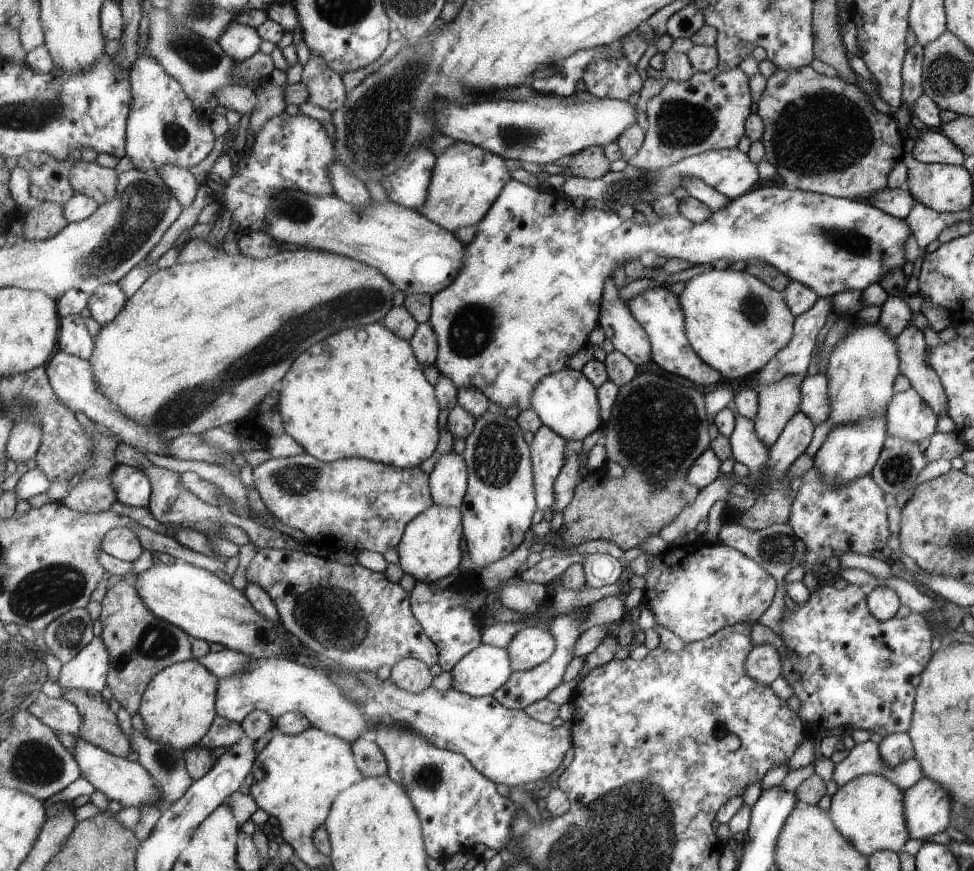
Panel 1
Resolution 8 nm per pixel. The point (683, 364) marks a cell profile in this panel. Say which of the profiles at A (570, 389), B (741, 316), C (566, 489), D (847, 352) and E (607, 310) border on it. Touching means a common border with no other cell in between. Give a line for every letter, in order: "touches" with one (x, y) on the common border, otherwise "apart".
A: apart
B: touches (689, 341)
C: apart
D: apart
E: touches (635, 319)

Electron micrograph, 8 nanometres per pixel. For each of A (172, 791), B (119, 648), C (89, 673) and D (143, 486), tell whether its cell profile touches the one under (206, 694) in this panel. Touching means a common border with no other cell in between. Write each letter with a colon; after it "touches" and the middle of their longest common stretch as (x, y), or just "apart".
A: touches (163, 743)
B: touches (158, 673)
C: apart
D: apart

